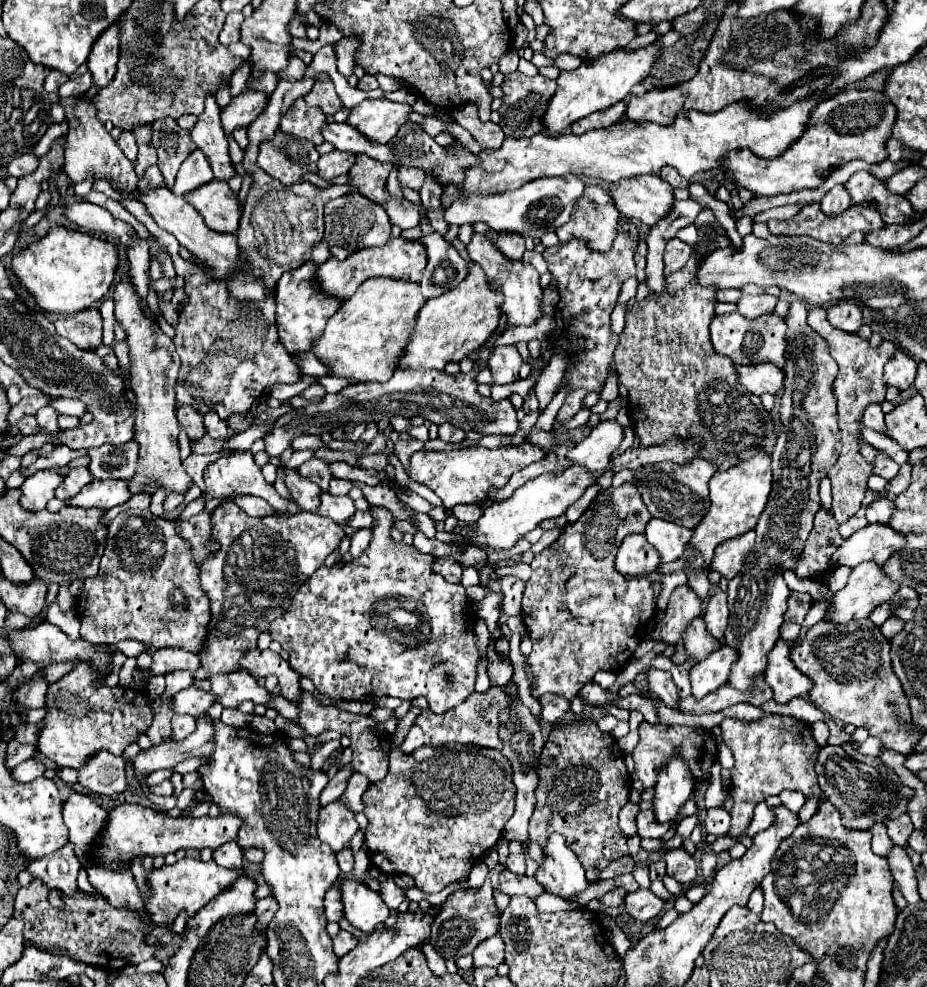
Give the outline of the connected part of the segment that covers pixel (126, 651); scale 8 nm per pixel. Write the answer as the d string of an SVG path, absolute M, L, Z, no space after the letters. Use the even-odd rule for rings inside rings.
M125 640L125 642L119 642L119 644L110 644L107 648L120 651L126 656L139 656L141 652L145 652L145 644L135 642L135 640Z

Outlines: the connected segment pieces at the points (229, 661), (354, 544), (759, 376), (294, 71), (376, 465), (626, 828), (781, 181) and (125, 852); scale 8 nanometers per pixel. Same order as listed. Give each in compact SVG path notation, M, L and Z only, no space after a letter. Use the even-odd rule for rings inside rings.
M233 500L221 502L213 510L213 540L217 540L219 550L213 552L213 556L205 558L205 564L201 564L201 588L205 590L207 598L211 600L211 620L207 628L207 636L203 642L203 648L199 652L201 668L211 676L217 672L235 672L237 664L241 664L241 656L249 652L249 648L257 646L257 638L261 632L269 630L271 622L287 612L287 608L293 604L293 596L297 588L319 568L323 566L323 560L339 548L339 542L343 538L343 528L323 516L317 516L313 512L299 510L293 516L265 516L265 518L251 518L233 504ZM263 540L271 540L269 546L263 544Z
M359 528L359 530L355 530L355 534L351 536L351 548L349 548L351 556L353 556L353 558L361 556L361 552L367 550L369 542L371 542L371 530L369 530L369 528Z
M763 362L763 364L749 364L749 366L737 366L737 374L739 374L739 380L741 384L761 396L763 392L769 392L769 394L779 394L783 390L783 380L785 380L785 374L781 368L777 368L775 364L769 364L769 362Z
M293 56L293 58L291 58L291 64L281 72L281 78L287 78L287 80L299 80L299 78L305 76L305 72L307 72L307 64L305 64L301 58Z
M377 452L367 455L358 461L358 467L362 469L383 470L388 465L388 455L383 452Z
M627 804L627 806L623 806L621 808L621 812L619 812L619 828L623 830L623 834L625 836L633 836L635 834L635 816L637 816L637 812L639 812L639 806L635 806L635 804Z
M847 90L833 98L821 100L813 108L801 138L793 142L781 156L765 160L749 150L741 150L731 152L721 162L729 172L733 172L735 182L753 192L753 196L775 196L803 188L817 188L833 168L855 158L861 158L869 164L883 162L887 158L885 142L891 136L895 116L895 106L889 98L885 98L883 92Z
M121 804L109 812L109 828L105 828L105 848L101 848L101 860L105 860L109 868L131 868L133 860L139 856L157 858L177 852L179 848L217 848L229 840L235 840L239 826L241 820L231 814L217 818L171 818L139 804ZM117 856L121 856L121 860L117 860Z

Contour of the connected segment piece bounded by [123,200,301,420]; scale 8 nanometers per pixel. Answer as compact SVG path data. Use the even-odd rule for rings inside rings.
M125 200L123 206L141 222L145 228L157 236L157 242L165 244L169 250L177 276L185 280L185 292L189 294L189 304L179 312L179 324L175 326L175 348L181 358L179 380L187 382L187 390L203 402L203 412L217 410L219 418L231 414L247 412L255 398L259 398L265 388L285 382L295 384L301 380L301 370L289 356L287 348L279 342L275 328L276 305L274 296L265 302L241 302L243 310L239 314L239 300L231 298L227 292L227 282L213 280L209 274L189 260L179 256L179 242L173 234L161 230L145 204L139 200ZM197 382L197 388L195 384Z

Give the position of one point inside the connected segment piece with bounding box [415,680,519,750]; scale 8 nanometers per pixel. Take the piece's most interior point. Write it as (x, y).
(476, 722)

